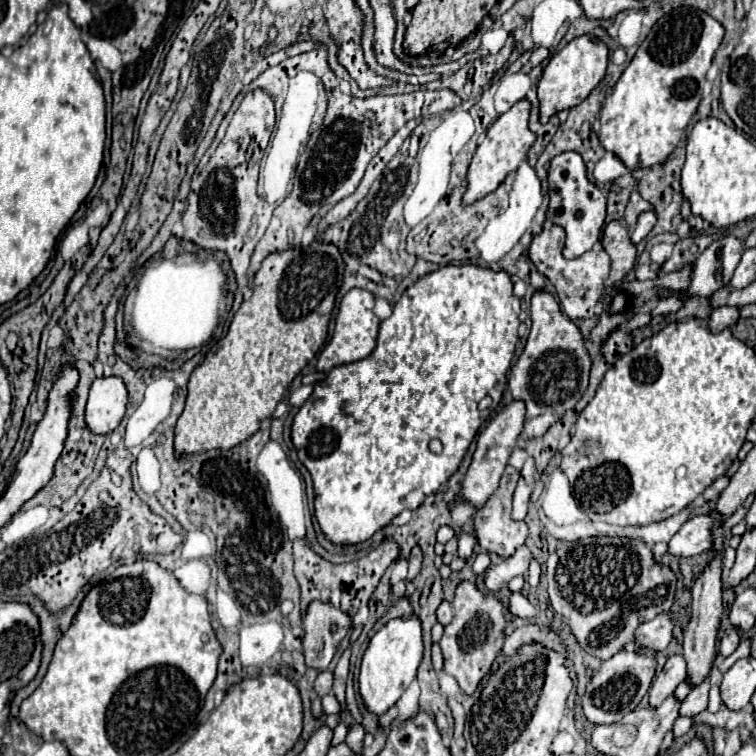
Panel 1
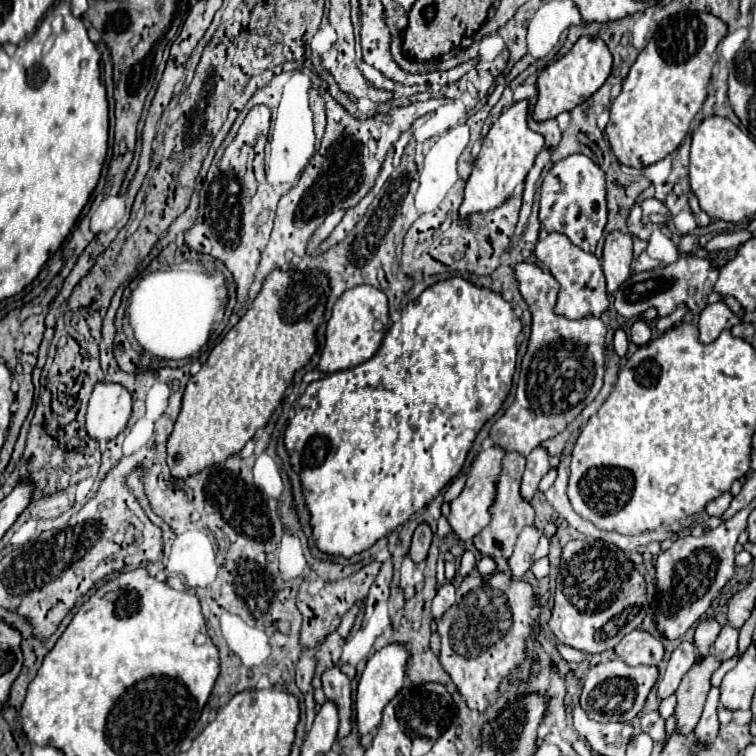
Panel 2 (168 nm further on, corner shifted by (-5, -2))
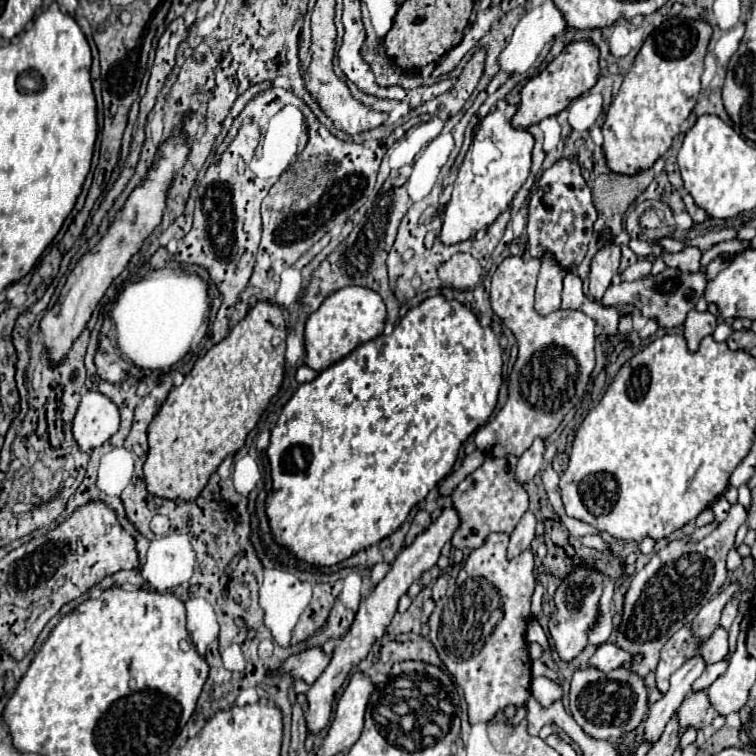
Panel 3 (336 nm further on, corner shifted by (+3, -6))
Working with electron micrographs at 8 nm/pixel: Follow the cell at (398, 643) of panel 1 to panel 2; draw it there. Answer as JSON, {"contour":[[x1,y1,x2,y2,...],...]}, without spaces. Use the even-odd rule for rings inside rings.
{"contour":[[396,642,376,650,368,658,368,664,358,680,358,694,356,694,356,722,360,734,368,734,378,728,378,724,382,722,382,708,386,708,386,704,404,688,408,662,410,662,410,650,404,644]]}

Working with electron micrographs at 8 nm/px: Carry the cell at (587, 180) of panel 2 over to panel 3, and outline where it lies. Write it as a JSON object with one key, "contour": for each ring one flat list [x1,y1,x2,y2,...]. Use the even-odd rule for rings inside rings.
{"contour":[[562,158,542,174,536,192,530,196,526,250,536,258,542,258,546,252,550,252,562,268,578,266,584,260,588,242,594,236,594,222,596,208,592,204,590,188,582,178,580,166,576,162]]}

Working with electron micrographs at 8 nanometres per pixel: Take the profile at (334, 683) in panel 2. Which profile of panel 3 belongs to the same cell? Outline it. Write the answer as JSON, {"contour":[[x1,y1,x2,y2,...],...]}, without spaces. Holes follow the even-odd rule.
{"contour":[[314,646,288,656,278,670,272,670,268,674,288,674,292,678,304,680,306,684,314,684,314,680,324,672,328,662,330,658,326,656,326,652,320,646]]}

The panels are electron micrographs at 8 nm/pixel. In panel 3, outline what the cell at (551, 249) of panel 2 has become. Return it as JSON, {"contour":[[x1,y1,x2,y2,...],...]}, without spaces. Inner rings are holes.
{"contour":[[550,256,542,258,542,268,538,274,538,288,536,288,536,312,548,316,560,310,560,296,562,296,562,280,566,270,560,268]]}

